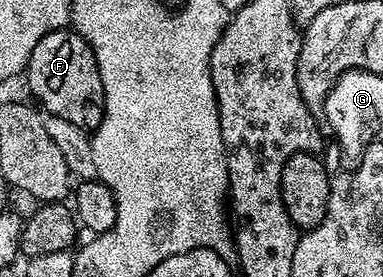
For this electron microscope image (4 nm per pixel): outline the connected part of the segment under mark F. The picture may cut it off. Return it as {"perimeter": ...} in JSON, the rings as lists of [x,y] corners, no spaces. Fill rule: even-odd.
{"perimeter":[[[72,29],[53,30],[35,44],[35,52],[31,52],[27,67],[28,78],[29,90],[38,98],[36,101],[46,115],[62,117],[88,132],[99,128],[105,115],[103,80],[99,80],[93,50]]]}

